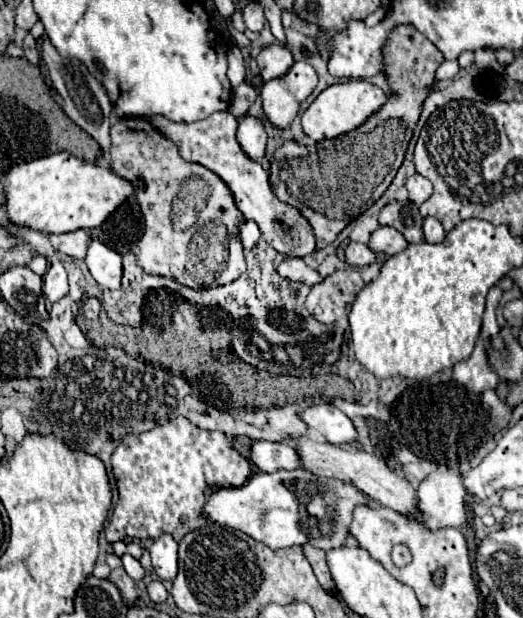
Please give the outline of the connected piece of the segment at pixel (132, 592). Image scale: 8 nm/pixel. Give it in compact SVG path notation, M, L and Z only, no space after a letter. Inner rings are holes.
M108 552L106 556L106 562L108 566L112 566L112 574L110 574L110 580L120 588L122 596L128 600L128 602L134 602L138 598L138 588L136 588L136 582L126 574L126 570L122 568L122 562L118 556L114 556L112 552Z

